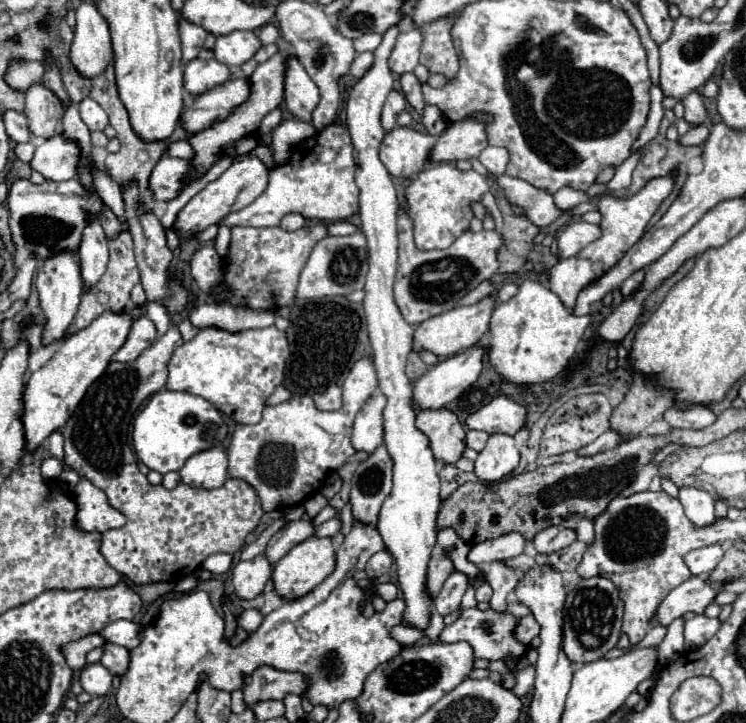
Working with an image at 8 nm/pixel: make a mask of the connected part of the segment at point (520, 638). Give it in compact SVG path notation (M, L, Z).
M526 615L526 617L518 619L516 629L514 629L514 637L516 637L518 643L528 645L528 643L538 635L538 631L540 631L540 627L538 627L538 623L534 621L534 617L532 617L532 615Z

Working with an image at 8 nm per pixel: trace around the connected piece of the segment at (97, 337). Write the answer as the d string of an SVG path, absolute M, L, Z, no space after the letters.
M142 309L118 315L104 311L92 325L66 337L62 347L48 359L48 363L28 377L26 393L22 393L22 397L26 397L26 413L22 413L22 425L26 425L26 445L30 445L30 453L34 453L44 439L66 425L88 387L104 373L110 357L126 341L132 321L140 315Z

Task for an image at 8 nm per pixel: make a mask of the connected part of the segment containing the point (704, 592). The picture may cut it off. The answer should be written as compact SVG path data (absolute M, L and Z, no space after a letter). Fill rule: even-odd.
M690 577L676 589L672 589L662 605L658 605L652 625L668 627L676 617L682 617L684 613L702 613L708 603L714 601L716 593L722 589L720 583L710 583L704 577Z

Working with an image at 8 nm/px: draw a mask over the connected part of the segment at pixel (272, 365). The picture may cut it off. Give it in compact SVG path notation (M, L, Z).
M276 327L248 329L242 333L200 329L192 341L182 343L170 357L166 389L200 395L236 423L258 423L266 399L284 383L288 355L286 333Z

